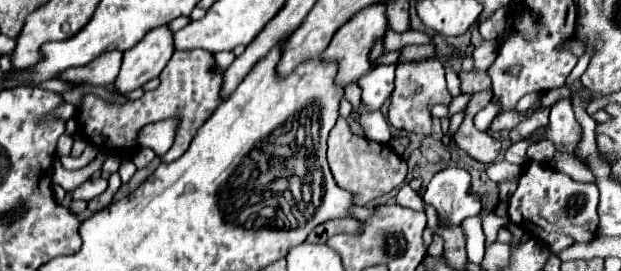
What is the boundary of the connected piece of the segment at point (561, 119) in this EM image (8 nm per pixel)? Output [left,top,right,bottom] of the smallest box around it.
[524,99,588,165]

